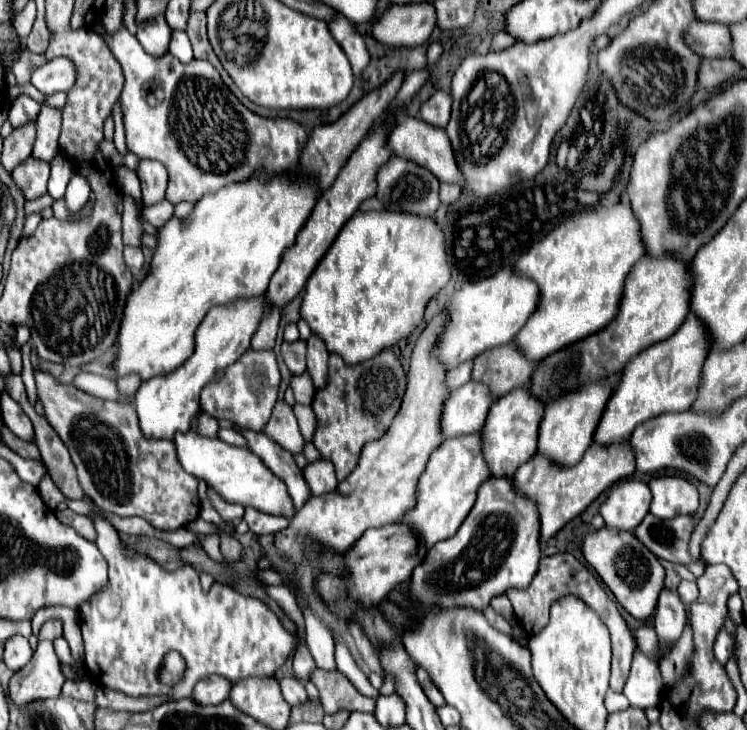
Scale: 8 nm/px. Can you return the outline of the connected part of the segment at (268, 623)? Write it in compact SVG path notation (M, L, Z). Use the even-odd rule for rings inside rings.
M95 516L93 520L97 530L97 548L109 562L109 582L105 588L101 588L93 598L81 604L79 616L81 616L81 632L83 632L83 644L87 656L93 654L97 664L97 674L93 674L93 680L105 688L119 690L125 696L161 696L165 694L169 702L189 698L191 690L197 680L217 674L227 678L231 684L237 684L245 678L257 676L267 678L273 676L275 670L287 660L291 648L295 648L295 636L289 634L279 618L257 598L251 598L231 586L215 584L209 594L201 590L199 574L185 566L183 570L169 574L161 570L151 558L147 556L135 556L125 558L121 554L123 542L119 540L119 532L101 516ZM177 650L185 660L185 672L183 678L175 686L167 686L159 680L159 670L163 666L163 658L167 652Z

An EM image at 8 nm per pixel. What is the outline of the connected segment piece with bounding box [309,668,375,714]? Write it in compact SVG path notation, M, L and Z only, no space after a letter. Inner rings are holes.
M315 668L309 676L309 680L319 690L319 700L325 708L325 714L349 710L349 712L373 712L375 700L361 696L353 684L335 670L323 670Z

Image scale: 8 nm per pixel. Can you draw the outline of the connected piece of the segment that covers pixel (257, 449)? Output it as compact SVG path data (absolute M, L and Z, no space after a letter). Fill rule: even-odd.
M237 428L237 432L247 440L247 448L253 454L257 454L261 458L261 462L265 462L265 466L277 478L281 478L281 482L285 482L295 510L301 510L301 506L309 498L309 486L303 478L303 472L297 468L293 456L287 450L283 450L281 446L277 446L263 432L253 432L253 430L245 430L245 428Z

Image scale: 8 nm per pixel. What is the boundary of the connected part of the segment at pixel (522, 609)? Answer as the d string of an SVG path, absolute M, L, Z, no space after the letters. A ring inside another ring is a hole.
M555 554L555 556L543 556L539 570L535 574L535 578L531 580L531 584L527 588L513 588L507 590L505 596L511 600L515 616L519 620L519 624L523 626L523 630L533 636L537 632L541 632L545 628L545 624L549 622L549 608L553 602L561 600L563 596L575 596L579 600L583 600L591 610L595 610L601 618L601 622L607 626L609 634L611 634L611 648L613 648L613 662L611 662L611 690L621 692L627 676L629 676L629 666L631 666L631 658L635 652L635 640L625 624L625 620L621 618L619 610L615 608L615 600L607 594L607 590L601 586L601 582L595 578L595 574L585 568L573 554Z

